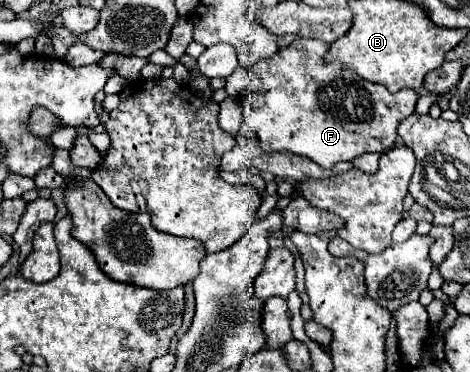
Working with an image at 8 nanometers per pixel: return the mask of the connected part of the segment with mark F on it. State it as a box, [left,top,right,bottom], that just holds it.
[240,37,420,169]

